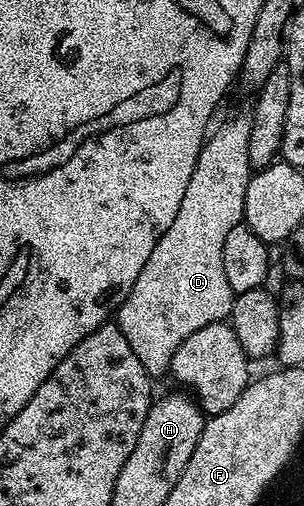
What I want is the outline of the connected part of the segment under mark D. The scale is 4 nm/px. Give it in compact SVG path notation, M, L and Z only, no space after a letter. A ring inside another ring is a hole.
M247 114L236 115L205 138L174 222L158 237L150 261L142 265L134 289L114 316L149 376L164 374L184 342L197 331L231 316L234 292L226 281L226 269L222 269L222 244L226 233L244 222L246 185L254 174L250 165L251 124ZM147 331L164 331L164 335L144 335Z

